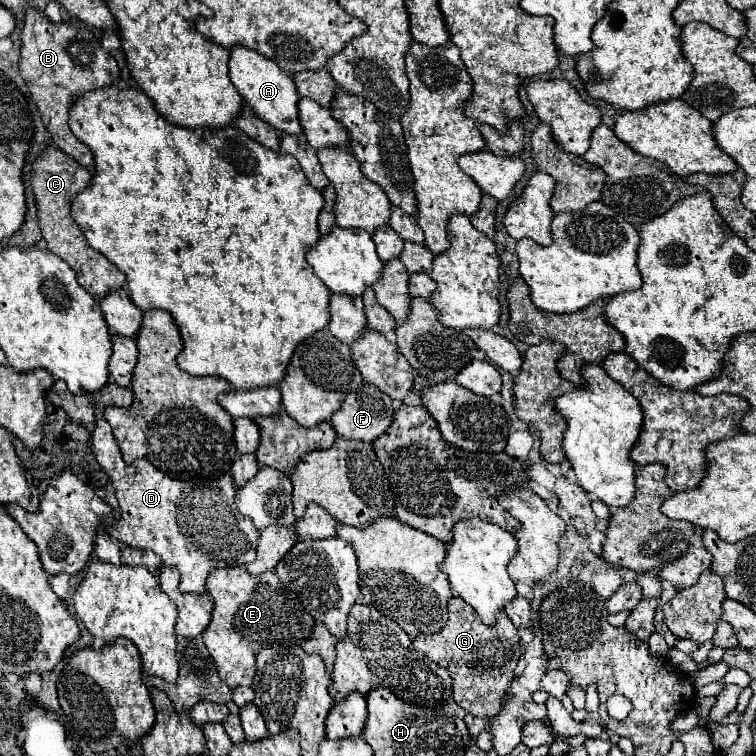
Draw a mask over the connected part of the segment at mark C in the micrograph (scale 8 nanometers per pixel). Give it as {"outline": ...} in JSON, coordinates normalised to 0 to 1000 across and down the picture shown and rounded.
{"outline":[[[63,190],[61,198],[56,204],[50,204],[42,217],[40,243],[42,243],[42,254],[45,254],[48,272],[50,272],[50,296],[53,296],[56,315],[58,315],[63,331],[77,336],[85,347],[90,347],[90,352],[101,360],[103,376],[122,394],[132,397],[140,392],[140,386],[161,381],[167,373],[167,365],[140,339],[135,339],[130,331],[116,325],[103,296],[93,286],[93,270],[95,270],[101,254],[111,251],[119,243],[119,235],[122,235],[119,225],[108,222],[101,212],[87,206],[71,190]]]}

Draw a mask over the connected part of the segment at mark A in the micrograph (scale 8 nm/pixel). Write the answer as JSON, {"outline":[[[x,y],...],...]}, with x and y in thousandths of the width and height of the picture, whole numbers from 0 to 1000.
{"outline":[[[307,63],[304,66],[304,79],[302,79],[302,95],[304,95],[304,106],[310,108],[315,124],[320,130],[325,130],[328,140],[354,164],[360,164],[365,172],[370,175],[381,175],[381,177],[397,177],[399,167],[394,159],[394,119],[389,106],[373,95],[362,79],[352,79],[352,74],[341,74],[341,69],[331,66],[331,63]]]}

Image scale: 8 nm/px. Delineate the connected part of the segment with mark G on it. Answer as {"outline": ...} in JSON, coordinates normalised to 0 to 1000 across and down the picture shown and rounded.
{"outline":[[[608,790],[597,791],[593,802],[595,810],[590,810],[587,831],[569,836],[569,841],[545,841],[545,854],[561,862],[571,876],[593,884],[598,894],[598,923],[608,937],[638,950],[656,947],[669,910],[683,897],[680,886],[690,868],[685,833],[667,810],[659,810],[659,823],[653,828],[643,828]]]}

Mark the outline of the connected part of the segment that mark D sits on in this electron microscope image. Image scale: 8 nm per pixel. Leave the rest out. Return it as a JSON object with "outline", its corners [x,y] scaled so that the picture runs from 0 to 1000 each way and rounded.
{"outline":[[[127,542],[127,566],[116,585],[119,595],[127,603],[127,611],[135,616],[135,622],[143,627],[151,653],[159,669],[159,688],[151,690],[143,701],[153,704],[156,712],[183,728],[201,728],[220,749],[233,749],[241,759],[238,780],[254,783],[254,786],[272,786],[272,762],[283,751],[296,751],[302,746],[328,746],[339,738],[339,717],[341,717],[341,701],[336,698],[333,688],[328,683],[320,683],[310,667],[312,643],[307,638],[307,630],[296,624],[288,630],[288,635],[267,635],[267,640],[254,635],[235,635],[220,630],[214,622],[204,619],[196,608],[177,608],[177,614],[167,614],[161,608],[161,601],[156,595],[156,587],[148,577],[148,566],[135,553],[135,542]]]}

